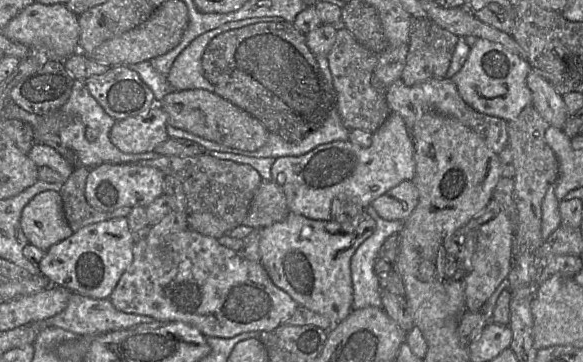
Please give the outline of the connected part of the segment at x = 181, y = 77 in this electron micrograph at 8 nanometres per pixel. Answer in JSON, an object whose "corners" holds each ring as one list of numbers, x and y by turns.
{"corners":[[279,16,246,18,225,23,196,37,177,56,167,74,167,80,174,90,205,89,214,92,214,86,205,78,202,55,208,43,216,36,250,24,261,22,288,22]]}

